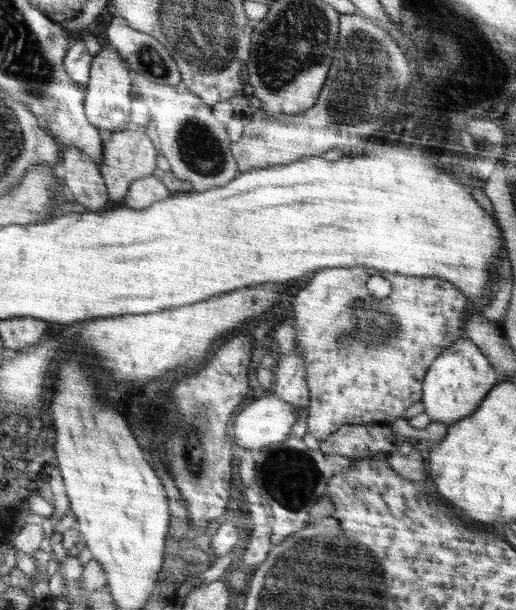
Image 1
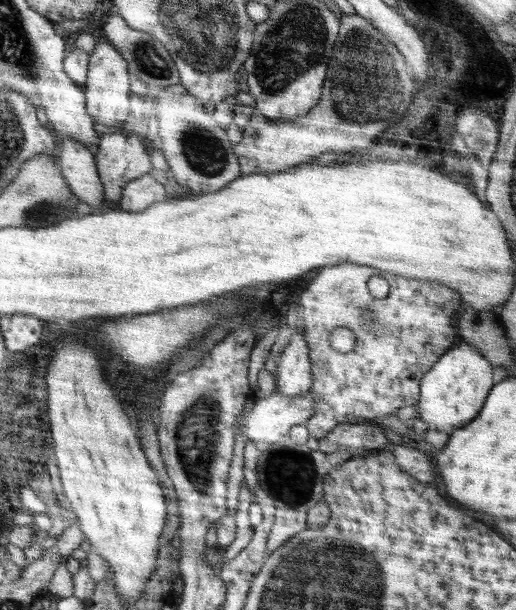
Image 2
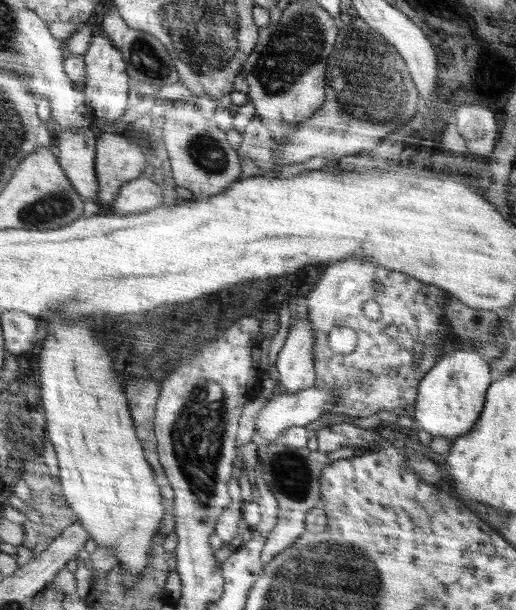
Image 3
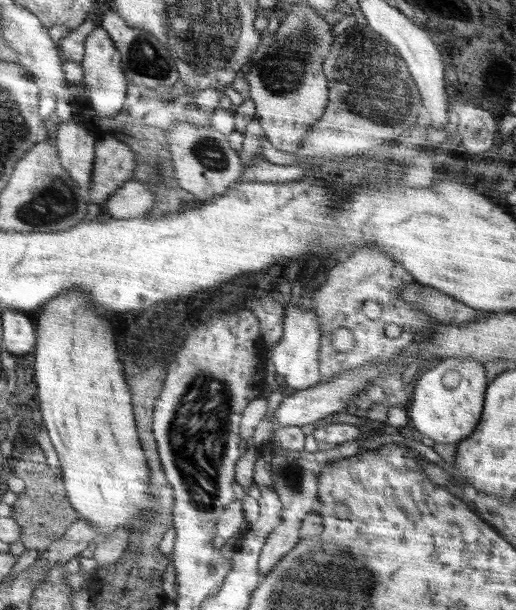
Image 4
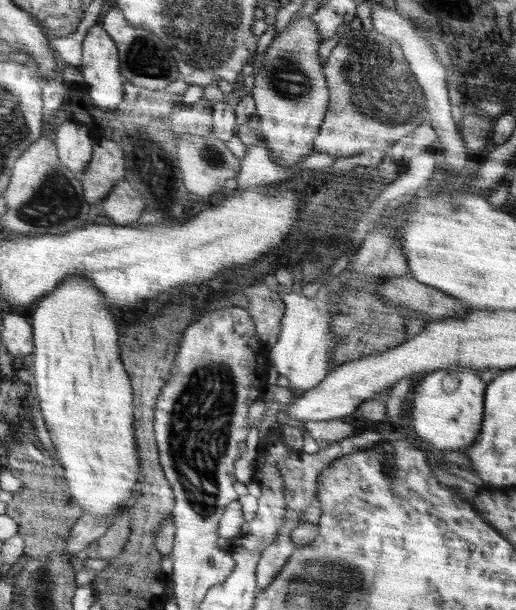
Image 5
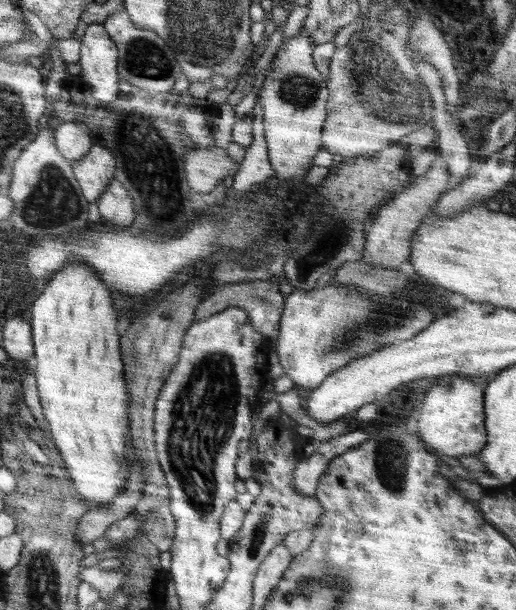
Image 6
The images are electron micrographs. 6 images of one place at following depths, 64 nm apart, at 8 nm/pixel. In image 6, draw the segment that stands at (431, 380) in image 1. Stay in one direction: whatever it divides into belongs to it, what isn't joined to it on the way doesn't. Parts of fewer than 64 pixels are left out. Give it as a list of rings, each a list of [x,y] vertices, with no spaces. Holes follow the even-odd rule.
[[[456,375],[451,384],[447,382],[447,376],[434,376],[437,385],[432,385],[422,399],[414,402],[415,413],[413,428],[418,432],[420,438],[433,452],[459,458],[461,456],[472,456],[478,454],[487,443],[485,429],[485,408],[483,405],[483,394],[486,390],[484,385],[475,385],[468,379],[469,375]]]

